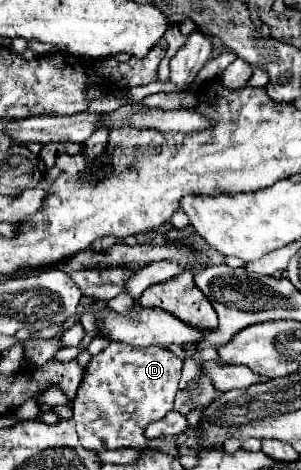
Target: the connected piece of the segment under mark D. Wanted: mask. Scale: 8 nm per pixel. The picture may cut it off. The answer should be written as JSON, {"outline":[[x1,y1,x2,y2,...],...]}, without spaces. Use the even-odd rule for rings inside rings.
{"outline":[[113,342,105,350,101,350,97,356,91,358,91,362,85,366,85,374,81,380,81,386,77,390,77,396,73,400,73,420,77,424,77,434,81,440,81,446,87,450,117,450,117,448,135,448,143,450,147,448,147,438,143,436,143,430,149,422,161,420,167,412,173,410,173,398,177,394,177,384,181,378,181,366,183,360,175,356,167,348,149,346,149,348,137,348]]}

